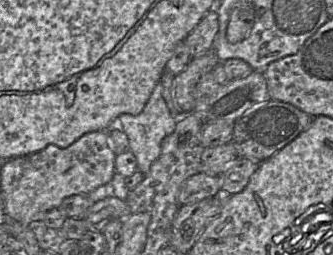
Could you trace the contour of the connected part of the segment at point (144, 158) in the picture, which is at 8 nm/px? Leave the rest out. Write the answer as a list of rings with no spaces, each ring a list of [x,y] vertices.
[[[161,84],[154,87],[144,109],[138,115],[122,114],[117,118],[118,126],[128,137],[129,150],[137,160],[137,170],[144,175],[148,173],[150,166],[161,154],[162,140],[175,130],[177,118],[169,111],[162,97]]]

